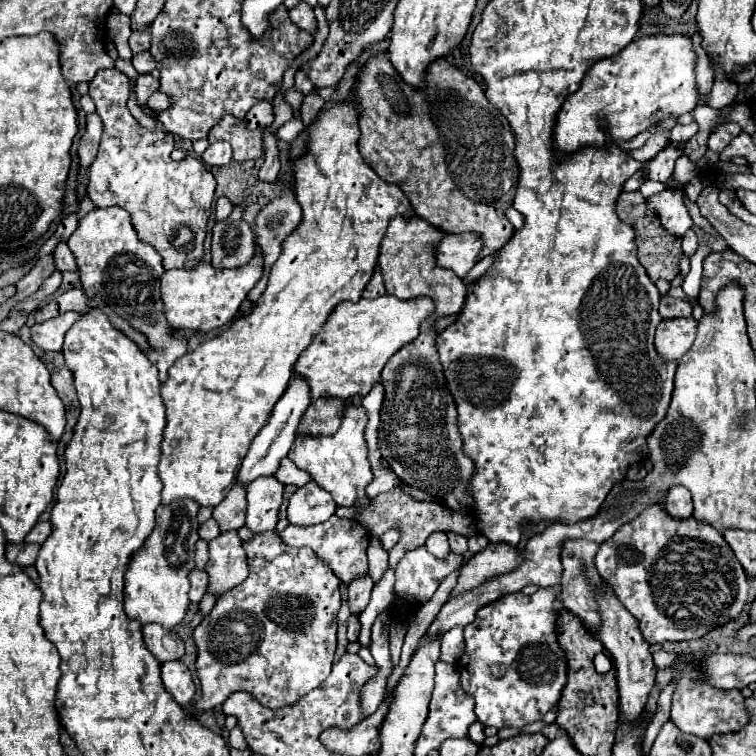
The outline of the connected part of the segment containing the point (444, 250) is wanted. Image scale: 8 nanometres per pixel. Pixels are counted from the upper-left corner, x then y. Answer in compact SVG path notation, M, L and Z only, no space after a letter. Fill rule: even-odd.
M444 235L436 245L436 263L444 269L452 269L458 277L464 277L474 265L482 249L478 235Z

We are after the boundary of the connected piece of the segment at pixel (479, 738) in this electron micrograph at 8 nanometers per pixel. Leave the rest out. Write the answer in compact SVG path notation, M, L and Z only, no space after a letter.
M478 721L473 723L469 727L468 737L481 747L486 738L486 735L484 733L484 725Z

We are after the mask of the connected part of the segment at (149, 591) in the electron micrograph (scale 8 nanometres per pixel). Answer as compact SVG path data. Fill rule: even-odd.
M176 499L168 505L158 505L156 509L156 527L150 533L150 537L144 541L144 545L134 551L130 557L128 569L124 573L124 609L130 619L138 619L140 623L160 623L164 629L174 629L178 623L182 623L186 609L188 609L188 573L194 569L194 543L198 537L198 513L200 505L192 499Z

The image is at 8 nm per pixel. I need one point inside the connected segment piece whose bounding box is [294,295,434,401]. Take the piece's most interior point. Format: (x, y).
(345, 358)

